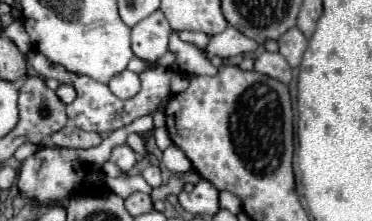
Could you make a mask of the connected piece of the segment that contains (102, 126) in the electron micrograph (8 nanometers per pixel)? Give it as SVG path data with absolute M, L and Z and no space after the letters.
M31 52L27 56L27 62L37 70L37 74L41 74L43 78L57 78L61 80L63 84L71 84L75 90L77 90L77 102L69 104L67 106L67 116L75 122L75 126L79 126L81 130L87 130L87 132L113 132L121 126L127 126L131 124L133 120L141 118L141 116L147 116L147 114L153 114L159 104L171 96L171 90L169 90L169 78L171 78L171 70L169 68L151 68L151 70L145 70L141 72L141 92L129 100L121 100L117 96L111 94L111 90L101 84L101 82L95 82L87 76L75 76L71 72L67 72L65 68L61 66L51 66L47 62L45 56L41 56L39 52Z

